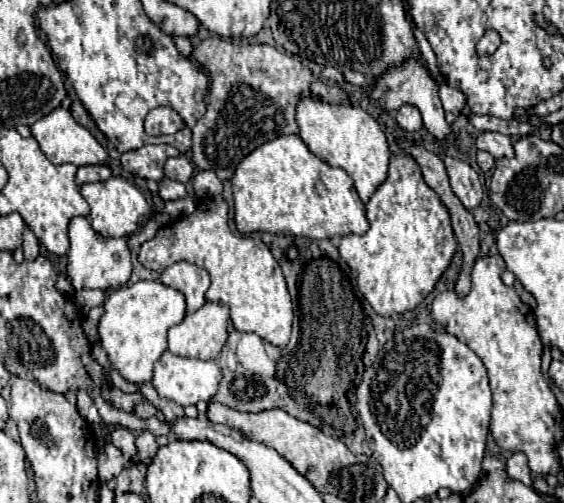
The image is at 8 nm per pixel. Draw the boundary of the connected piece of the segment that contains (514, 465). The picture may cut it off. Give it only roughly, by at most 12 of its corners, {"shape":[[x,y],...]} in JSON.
{"shape":[[525,453],[507,459],[507,473],[531,487],[531,471]]}

